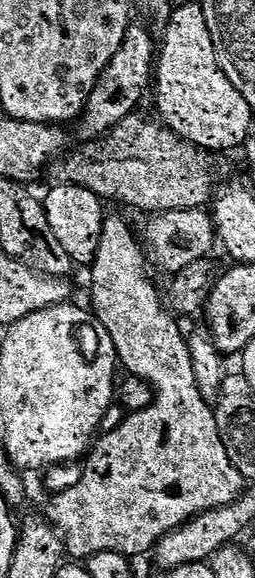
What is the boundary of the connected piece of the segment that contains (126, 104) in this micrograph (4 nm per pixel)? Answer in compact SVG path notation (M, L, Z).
M132 22L124 34L124 42L120 42L120 50L108 62L106 69L100 74L98 85L90 92L80 117L82 124L82 140L89 142L97 140L110 132L124 118L135 115L139 111L138 103L145 98L146 92L152 88L152 71L156 62L156 36L149 32L144 25Z

